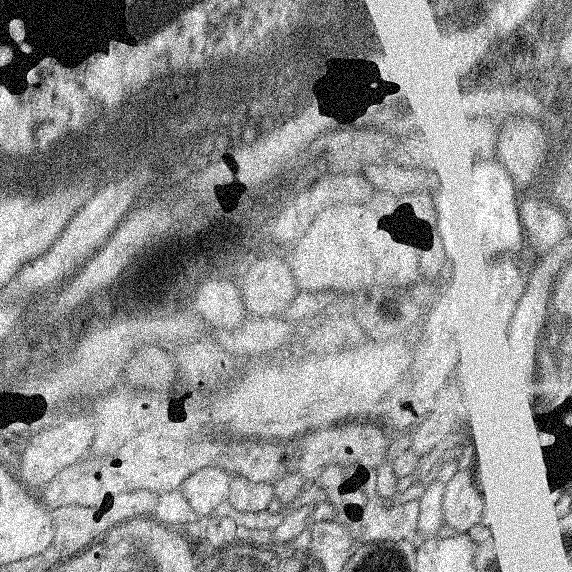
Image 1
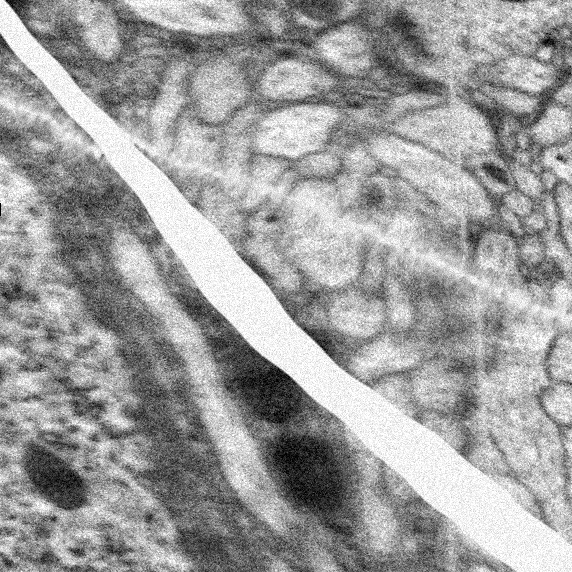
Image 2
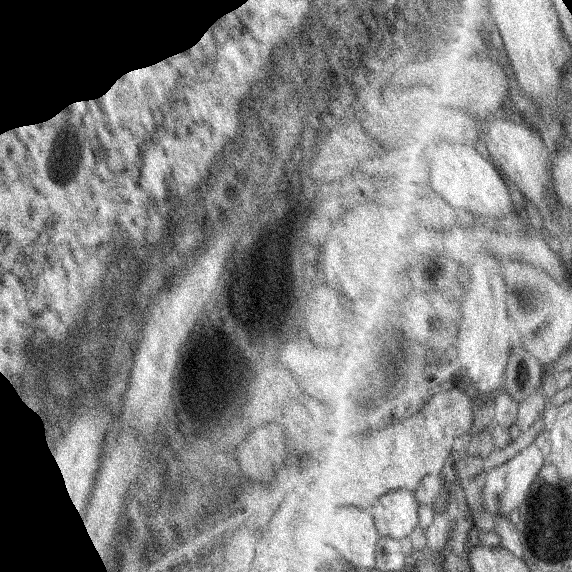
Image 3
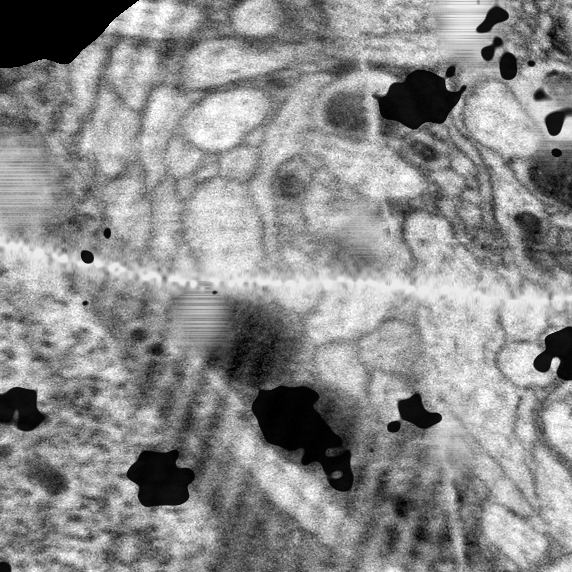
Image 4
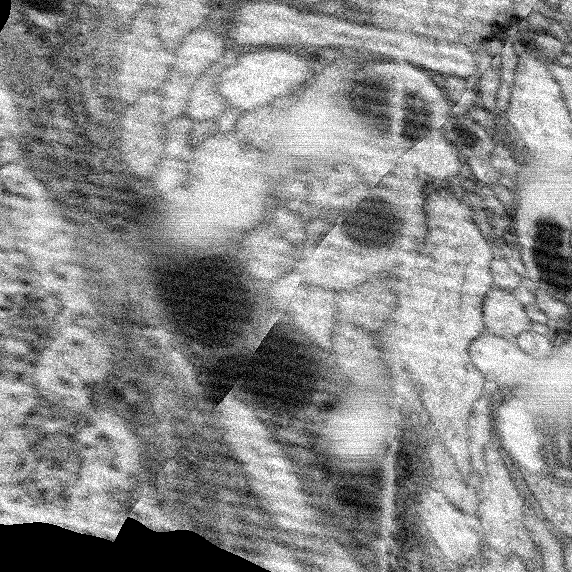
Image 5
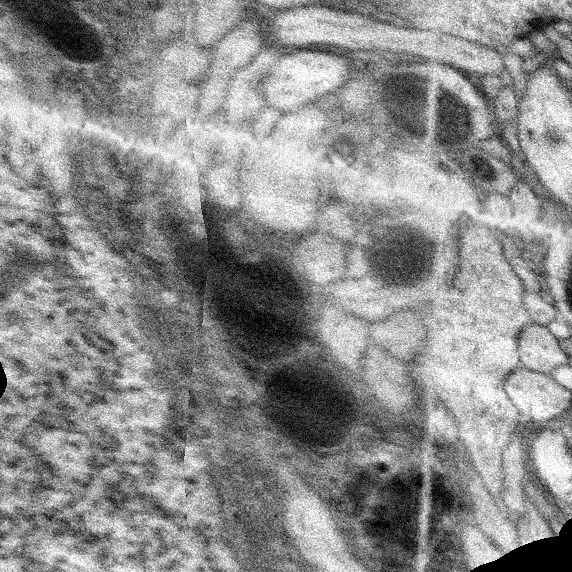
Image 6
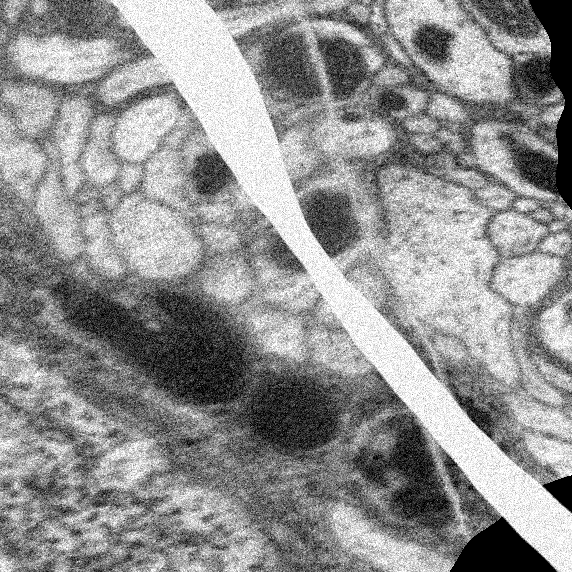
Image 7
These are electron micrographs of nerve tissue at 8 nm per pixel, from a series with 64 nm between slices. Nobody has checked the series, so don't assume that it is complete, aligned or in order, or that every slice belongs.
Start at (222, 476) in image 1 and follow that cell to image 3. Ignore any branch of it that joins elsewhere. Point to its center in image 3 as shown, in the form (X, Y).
(354, 536)

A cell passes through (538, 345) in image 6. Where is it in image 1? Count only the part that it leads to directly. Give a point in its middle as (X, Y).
(245, 497)

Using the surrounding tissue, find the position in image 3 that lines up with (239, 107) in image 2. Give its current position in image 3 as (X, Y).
(456, 115)

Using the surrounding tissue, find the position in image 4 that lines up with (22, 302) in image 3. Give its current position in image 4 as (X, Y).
(162, 570)

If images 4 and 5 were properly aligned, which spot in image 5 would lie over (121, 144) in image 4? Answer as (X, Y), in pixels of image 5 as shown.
(146, 83)

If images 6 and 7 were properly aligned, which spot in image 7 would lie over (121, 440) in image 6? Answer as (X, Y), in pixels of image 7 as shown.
(125, 498)

